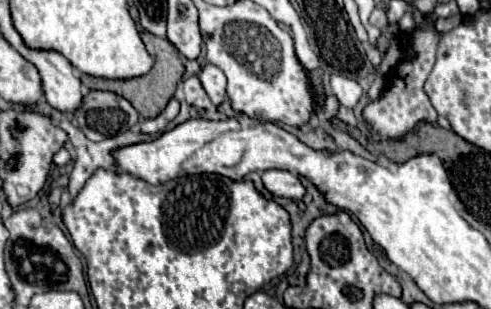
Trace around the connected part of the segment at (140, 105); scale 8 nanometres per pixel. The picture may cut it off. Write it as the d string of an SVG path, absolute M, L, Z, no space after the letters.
M143 32L141 38L143 38L143 44L145 44L147 52L155 60L153 68L145 76L129 78L129 80L107 80L107 78L95 78L95 76L89 76L89 74L83 74L83 86L87 90L115 92L115 94L127 98L143 118L155 118L167 106L169 98L175 94L175 86L183 76L183 62L181 62L181 56L179 56L177 48L167 38L159 38L159 36L151 34L151 32Z

